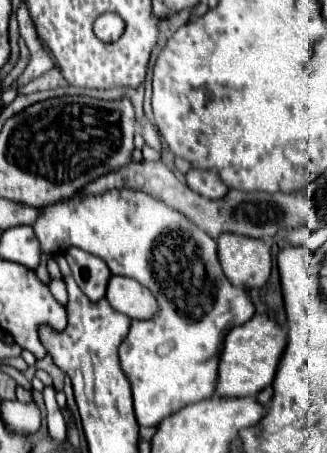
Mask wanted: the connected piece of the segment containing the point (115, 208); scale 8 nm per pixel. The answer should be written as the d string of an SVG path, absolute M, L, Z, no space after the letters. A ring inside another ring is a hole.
M114 190L114 192L106 192L102 196L86 196L86 198L70 198L70 200L62 200L62 202L56 202L54 206L46 206L42 210L42 216L34 222L34 232L42 244L42 250L47 255L62 254L66 248L70 246L78 246L90 254L96 254L100 256L102 260L106 260L108 268L112 274L120 274L120 276L130 276L134 280L138 280L142 286L150 288L150 292L156 296L158 304L160 304L160 310L158 310L158 316L154 320L132 320L132 328L126 336L126 340L122 342L120 346L120 362L122 362L122 370L126 372L130 384L132 384L132 396L134 396L134 412L136 412L136 420L138 420L138 426L158 426L164 418L168 418L170 414L178 412L180 408L188 406L188 404L196 404L200 400L206 400L210 396L214 396L214 388L216 388L216 378L218 378L218 360L220 360L220 352L222 352L222 344L224 344L224 338L230 330L230 326L240 326L244 322L248 322L252 316L254 316L254 306L248 298L248 292L246 288L234 288L220 264L218 264L218 256L216 256L216 240L212 240L206 232L202 232L196 224L192 224L186 216L182 216L180 212L168 208L166 204L154 200L152 196L144 194L144 192L134 192L134 190Z

